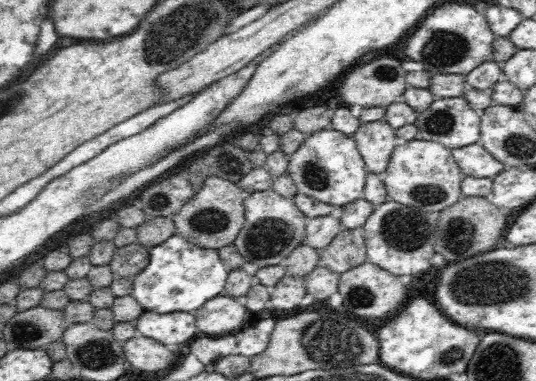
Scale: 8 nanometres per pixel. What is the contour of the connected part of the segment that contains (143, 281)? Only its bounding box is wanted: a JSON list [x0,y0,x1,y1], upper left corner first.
[131,233,230,314]

